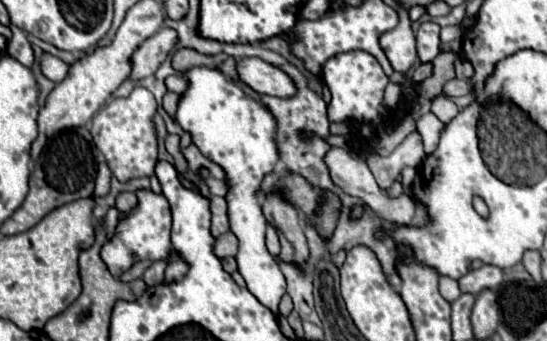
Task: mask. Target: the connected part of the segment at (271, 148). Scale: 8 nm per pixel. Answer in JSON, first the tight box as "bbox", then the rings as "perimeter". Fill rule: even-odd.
{"bbox":[176,68,286,314],"perimeter":[[[192,68],[184,76],[188,78],[188,90],[178,104],[176,120],[186,132],[192,134],[192,140],[200,152],[226,170],[230,184],[230,192],[226,196],[230,230],[240,240],[236,256],[238,270],[246,280],[248,290],[266,308],[278,314],[278,302],[286,292],[286,280],[278,268],[278,260],[266,250],[266,220],[260,202],[256,200],[256,192],[264,174],[272,172],[278,160],[276,122],[260,102],[246,98],[246,94],[234,82],[226,80],[218,70]]]}

